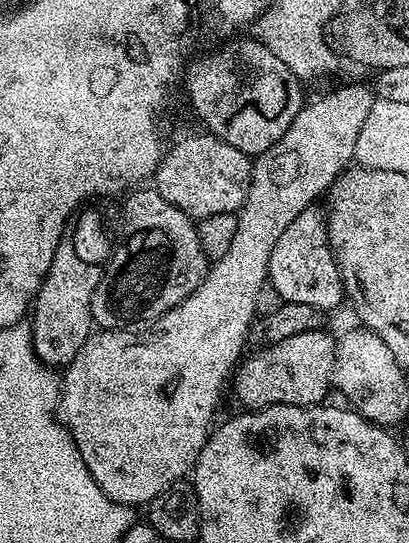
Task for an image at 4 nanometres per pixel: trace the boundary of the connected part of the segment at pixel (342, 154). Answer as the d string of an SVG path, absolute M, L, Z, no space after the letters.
M353 82L350 86L343 86L339 90L333 90L330 94L315 99L314 102L312 100L306 101L295 116L295 120L291 120L291 128L287 128L287 132L283 132L283 136L267 152L256 155L253 162L250 192L247 194L246 202L242 204L237 214L237 227L235 228L235 237L231 239L231 248L227 248L227 252L223 252L223 256L210 265L205 278L199 284L199 288L195 288L195 292L191 292L191 296L187 296L187 300L183 300L175 308L171 308L167 313L159 315L159 317L152 319L152 321L140 328L98 329L96 332L90 333L89 339L83 344L83 348L79 348L75 360L71 360L68 366L64 367L63 377L59 382L59 421L75 440L75 444L83 456L83 464L87 464L91 476L95 476L95 484L99 484L99 488L103 488L103 492L111 500L115 500L124 506L140 508L142 505L141 507L144 507L152 502L155 496L159 496L174 482L182 481L192 471L199 452L205 447L205 441L208 440L211 427L214 425L213 413L216 412L217 401L221 398L221 385L225 381L225 385L230 381L235 367L242 361L243 353L241 354L241 349L245 346L245 340L247 342L250 339L251 327L257 314L255 299L259 297L259 288L263 288L267 284L271 251L275 249L279 236L283 236L287 224L291 224L291 220L295 220L295 216L299 216L299 212L310 209L316 203L313 201L320 194L322 197L332 186L335 179L354 161L355 140L359 140L359 128L363 128L367 115L371 112L371 104L374 101L374 87L372 85L364 86L361 82Z

